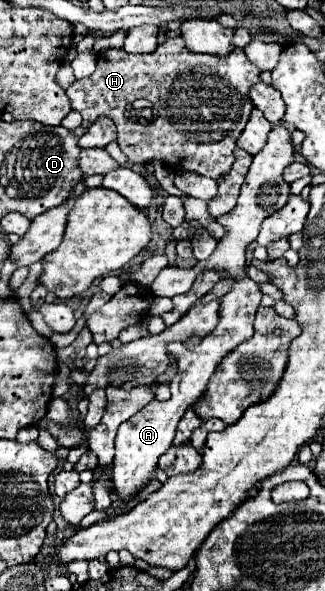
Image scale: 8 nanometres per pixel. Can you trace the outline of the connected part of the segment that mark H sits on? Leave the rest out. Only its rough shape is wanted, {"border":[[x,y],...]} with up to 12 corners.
{"border":[[166,38],[154,54],[98,52],[72,110],[128,124],[132,164],[218,180],[254,108],[260,70]]}

